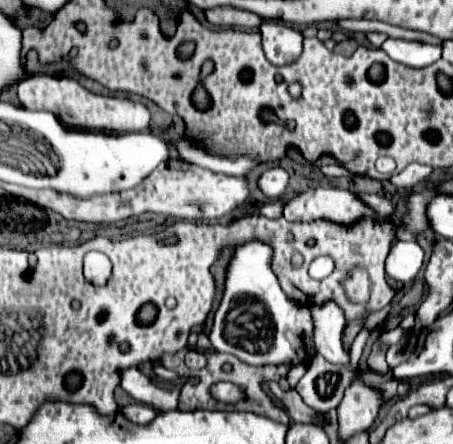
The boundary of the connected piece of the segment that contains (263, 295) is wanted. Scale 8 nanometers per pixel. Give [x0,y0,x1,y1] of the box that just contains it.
[210,241,316,379]

